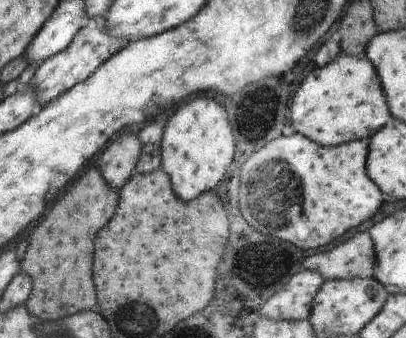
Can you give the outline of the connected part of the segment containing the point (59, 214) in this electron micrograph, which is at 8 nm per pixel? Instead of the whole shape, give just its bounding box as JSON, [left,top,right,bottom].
[20,168,118,321]

